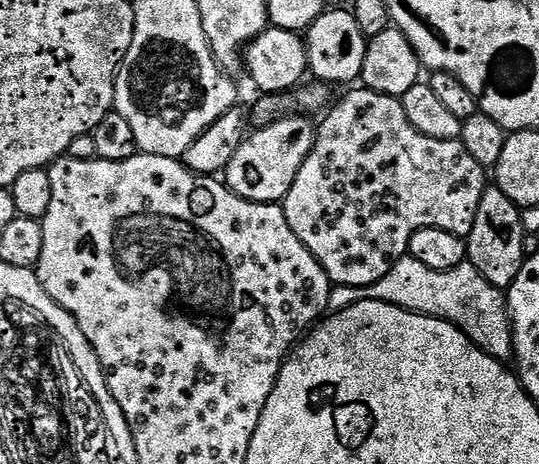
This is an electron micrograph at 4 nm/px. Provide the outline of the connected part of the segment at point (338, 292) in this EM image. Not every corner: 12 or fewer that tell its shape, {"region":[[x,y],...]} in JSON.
{"region":[[405,257],[369,287],[333,286],[333,312],[381,299],[444,319],[474,347],[513,358],[501,288],[465,261]]}

